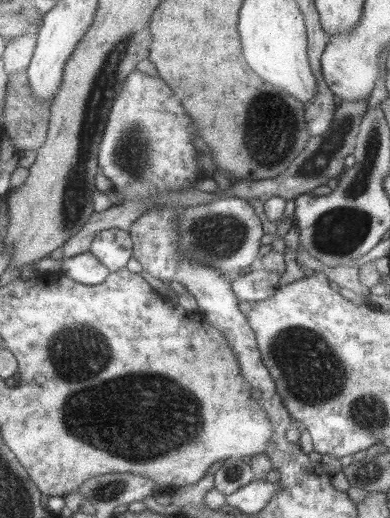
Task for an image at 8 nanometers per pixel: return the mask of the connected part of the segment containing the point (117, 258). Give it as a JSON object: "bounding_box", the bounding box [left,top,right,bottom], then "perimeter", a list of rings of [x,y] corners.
{"bounding_box":[90,227,134,272],"perimeter":[[[111,227],[100,231],[94,238],[90,252],[108,267],[110,272],[119,271],[127,265],[134,253],[134,243],[128,231]]]}

